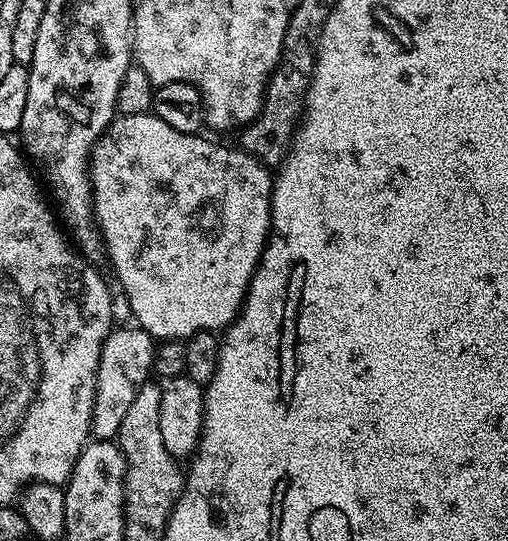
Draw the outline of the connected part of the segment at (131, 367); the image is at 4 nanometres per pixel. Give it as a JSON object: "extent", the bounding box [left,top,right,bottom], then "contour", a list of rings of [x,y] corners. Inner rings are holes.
{"extent":[91,326,156,441],"contour":[[[118,326],[111,329],[101,349],[97,368],[97,388],[94,394],[91,435],[99,441],[115,439],[120,423],[135,399],[136,392],[153,371],[156,344],[146,330],[139,326]]]}

